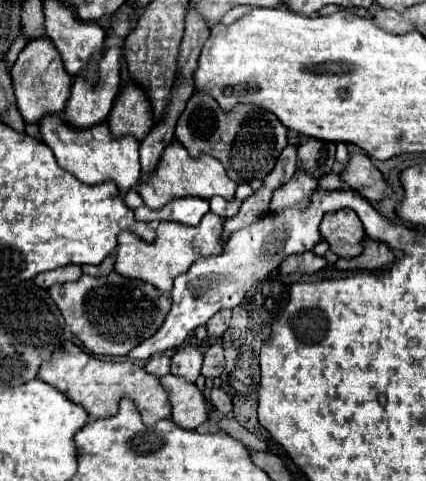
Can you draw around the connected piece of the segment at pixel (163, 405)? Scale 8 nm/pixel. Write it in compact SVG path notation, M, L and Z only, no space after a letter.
M67 342L63 348L55 350L51 360L41 364L37 378L55 386L57 390L61 390L71 402L77 402L79 406L83 406L91 420L107 418L107 416L115 414L119 398L131 398L141 414L143 424L147 424L147 426L153 426L157 420L163 420L171 414L171 404L169 404L167 394L161 388L157 376L147 374L141 366L137 366L129 360L127 362L97 360L97 358L89 356L87 352L83 352L79 346L75 346L73 342L71 344Z

